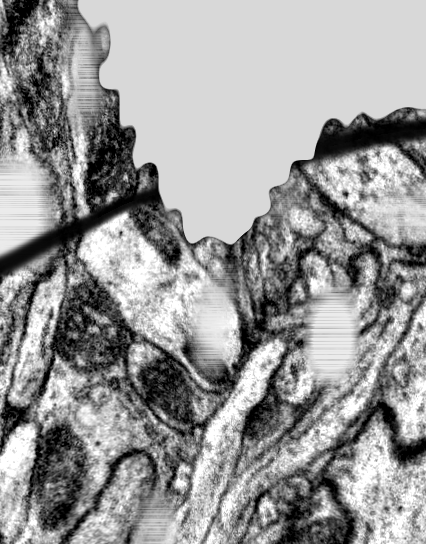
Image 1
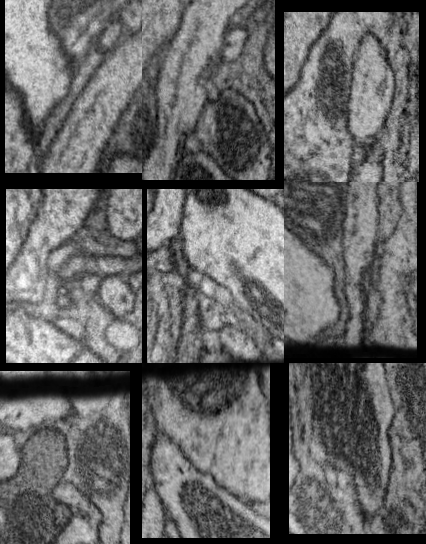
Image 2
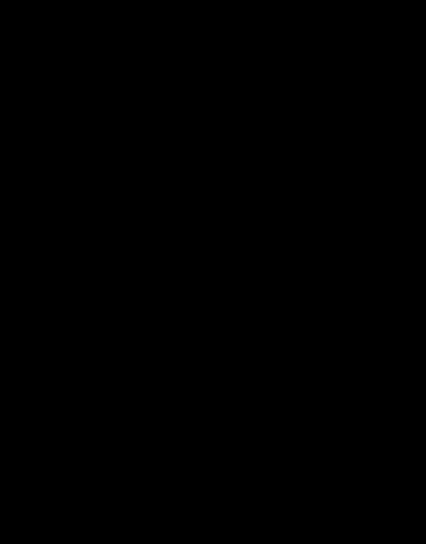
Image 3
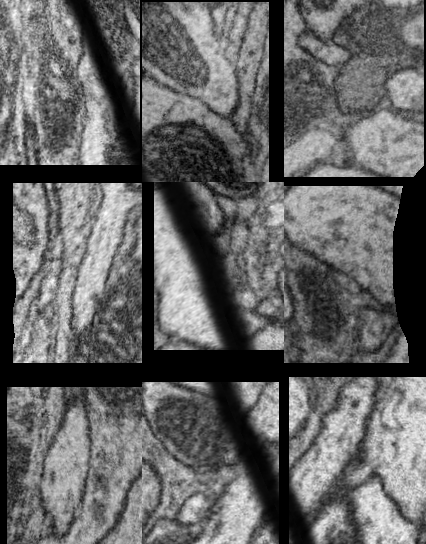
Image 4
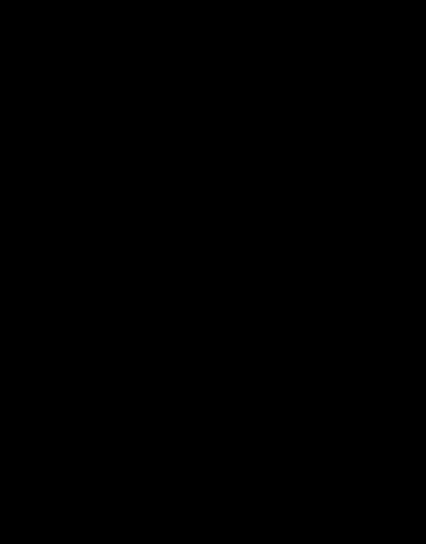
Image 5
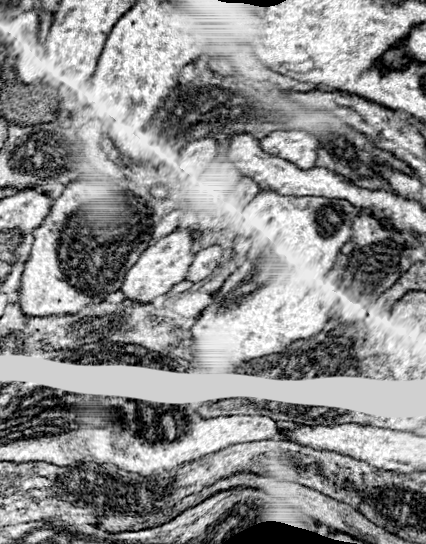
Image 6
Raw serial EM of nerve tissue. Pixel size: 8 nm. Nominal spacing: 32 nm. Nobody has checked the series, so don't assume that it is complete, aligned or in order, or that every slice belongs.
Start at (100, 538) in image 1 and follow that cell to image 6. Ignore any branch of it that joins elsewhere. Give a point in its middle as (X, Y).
(425, 318)

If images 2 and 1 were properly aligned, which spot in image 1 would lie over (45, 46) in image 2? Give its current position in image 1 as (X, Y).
(360, 495)

